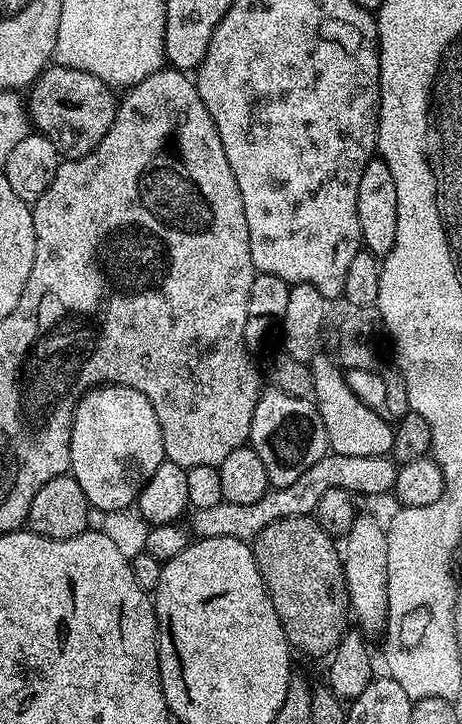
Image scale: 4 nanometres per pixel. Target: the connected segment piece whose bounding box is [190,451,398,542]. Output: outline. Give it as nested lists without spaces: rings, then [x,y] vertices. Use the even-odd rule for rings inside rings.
[[[329,451],[327,456],[318,458],[302,478],[290,482],[290,486],[270,490],[258,502],[245,504],[229,504],[227,502],[218,506],[209,506],[206,510],[195,510],[191,513],[193,537],[205,540],[206,538],[238,538],[245,542],[255,540],[258,533],[266,530],[270,522],[278,522],[282,518],[298,518],[299,516],[312,516],[326,490],[341,488],[351,492],[353,497],[380,496],[383,492],[391,493],[396,487],[397,465],[388,456],[371,456],[370,458],[357,458],[351,454],[338,454]]]

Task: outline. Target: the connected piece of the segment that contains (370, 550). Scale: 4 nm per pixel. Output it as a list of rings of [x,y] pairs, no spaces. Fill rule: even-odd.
[[[357,515],[354,526],[342,538],[344,577],[348,583],[348,603],[354,624],[365,637],[383,633],[388,627],[388,575],[386,574],[386,542],[383,523],[372,516]]]

